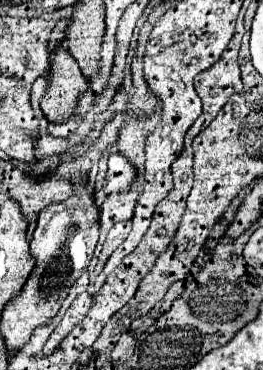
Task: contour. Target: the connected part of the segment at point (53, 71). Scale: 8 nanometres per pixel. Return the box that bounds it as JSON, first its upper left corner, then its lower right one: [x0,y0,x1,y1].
[40,45,88,121]

